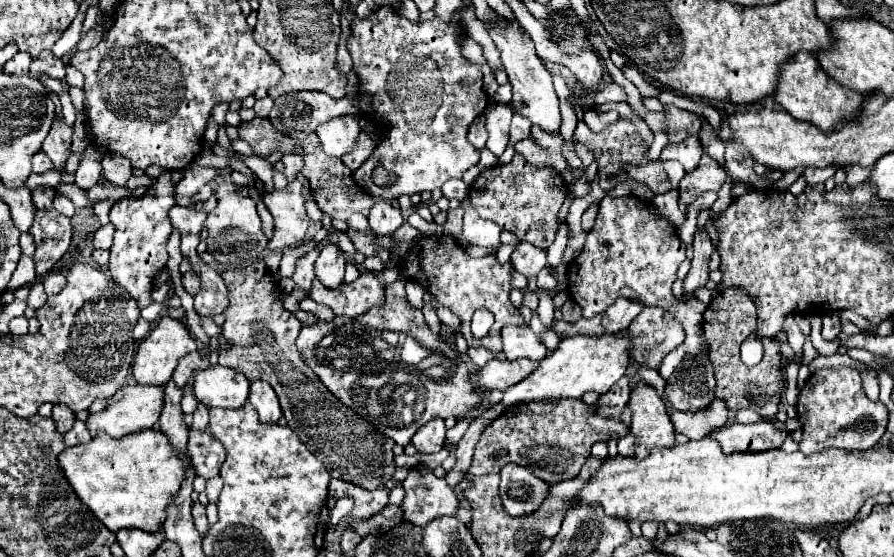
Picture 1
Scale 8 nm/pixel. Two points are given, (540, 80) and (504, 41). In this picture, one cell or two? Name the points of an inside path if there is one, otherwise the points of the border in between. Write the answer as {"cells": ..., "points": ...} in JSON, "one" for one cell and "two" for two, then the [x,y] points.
{"cells":"one","points":[[521,69]]}

